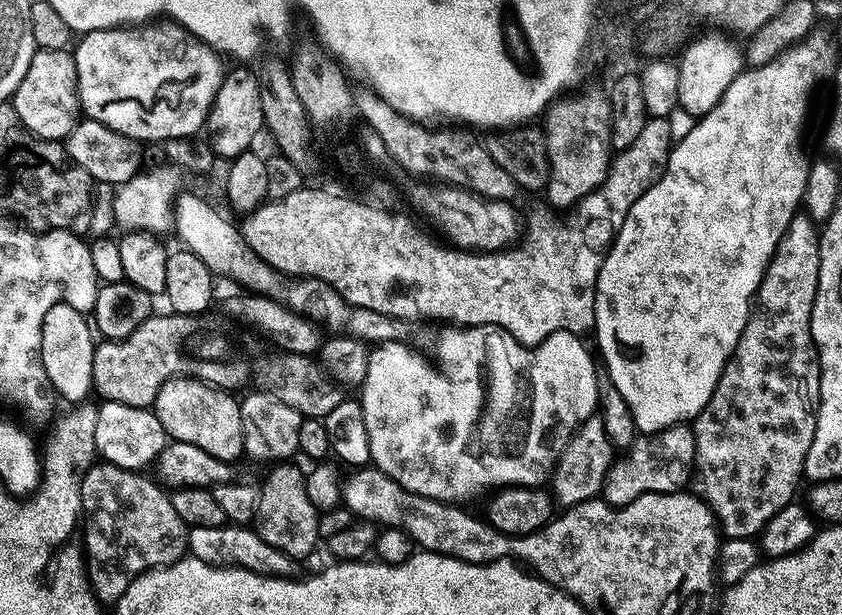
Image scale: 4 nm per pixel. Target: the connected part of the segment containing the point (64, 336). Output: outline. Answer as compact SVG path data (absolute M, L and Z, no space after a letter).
M55 304L46 310L46 318L42 318L42 366L46 366L46 378L50 378L52 391L61 401L69 400L69 405L75 406L93 395L97 343L93 325L85 313L74 310L69 304Z

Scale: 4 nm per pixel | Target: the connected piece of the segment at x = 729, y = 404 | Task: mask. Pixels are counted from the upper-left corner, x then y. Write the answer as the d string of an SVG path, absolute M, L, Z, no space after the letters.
M797 214L790 222L786 234L778 242L774 254L764 271L764 277L760 283L760 289L754 297L754 307L749 315L746 326L742 330L742 338L736 347L736 353L728 360L728 365L722 370L718 378L718 386L714 386L714 394L710 402L701 410L696 419L691 421L690 427L694 434L694 450L696 451L696 463L694 465L694 484L696 480L695 495L699 496L709 508L712 509L719 531L727 539L759 537L764 527L780 510L793 503L796 487L804 476L804 463L806 454L810 454L810 446L814 442L814 430L816 429L816 415L820 409L820 358L816 355L816 344L812 341L812 311L814 310L814 298L818 290L818 266L820 265L820 238L818 235L817 221L808 214Z

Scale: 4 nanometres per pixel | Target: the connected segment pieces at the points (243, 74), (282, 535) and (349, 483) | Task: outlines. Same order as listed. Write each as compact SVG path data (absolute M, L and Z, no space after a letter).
M229 67L224 73L224 80L218 86L218 94L214 98L212 108L206 121L207 139L217 157L235 158L243 156L256 140L256 135L265 131L264 93L261 81L248 68Z
M278 464L260 486L259 506L254 521L255 531L274 546L277 553L286 554L290 558L304 558L319 543L318 520L319 511L310 502L306 494L305 473L300 472L294 464Z
M374 466L357 469L349 479L345 479L342 486L342 502L363 523L374 524L377 527L399 528L412 539L413 543L423 551L442 554L468 564L492 564L494 561L513 560L520 562L520 552L516 552L516 544L520 544L520 536L502 534L488 521L467 514L467 509L457 505L442 503L440 500L426 498L424 495L414 494L406 490L400 483L394 482L386 473Z

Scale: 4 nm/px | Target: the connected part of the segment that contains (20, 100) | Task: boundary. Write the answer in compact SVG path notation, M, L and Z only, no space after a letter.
M37 50L30 62L30 70L26 70L26 78L18 86L18 90L10 98L10 103L18 118L25 126L44 140L67 141L68 135L74 130L74 126L81 119L82 109L80 106L80 95L76 89L76 58L68 50Z

